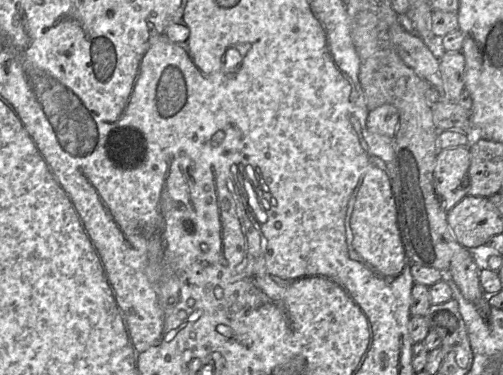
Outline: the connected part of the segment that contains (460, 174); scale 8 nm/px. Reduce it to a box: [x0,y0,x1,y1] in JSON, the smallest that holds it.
[434,146,470,211]

